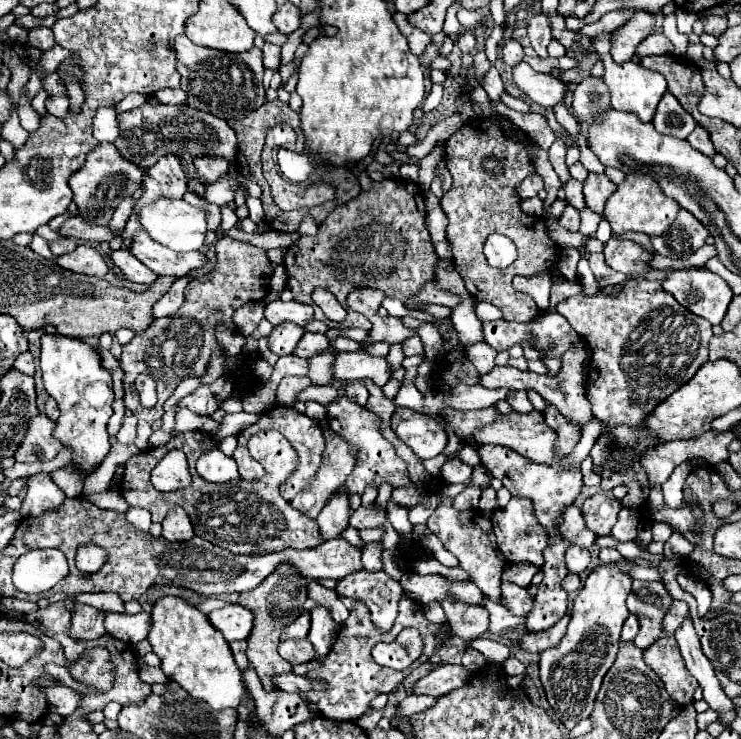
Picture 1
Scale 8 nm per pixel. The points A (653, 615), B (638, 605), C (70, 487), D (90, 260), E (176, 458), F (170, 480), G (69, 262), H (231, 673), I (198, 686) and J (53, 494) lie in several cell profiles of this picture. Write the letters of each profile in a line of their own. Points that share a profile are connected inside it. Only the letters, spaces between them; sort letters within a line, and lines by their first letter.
A B
C
D G
E F
H I
J

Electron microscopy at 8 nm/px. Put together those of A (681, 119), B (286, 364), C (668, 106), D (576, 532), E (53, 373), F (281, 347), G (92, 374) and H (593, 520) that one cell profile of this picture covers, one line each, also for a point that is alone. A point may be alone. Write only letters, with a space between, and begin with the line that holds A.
A C
B
D
E G
F
H

